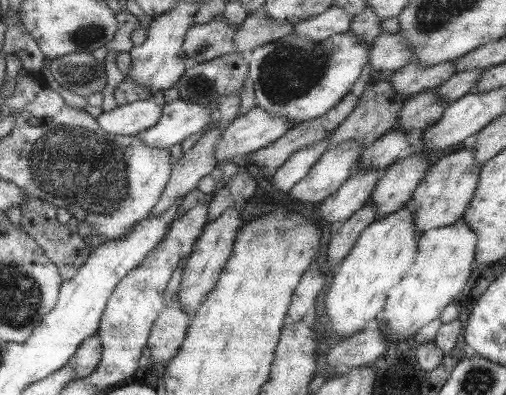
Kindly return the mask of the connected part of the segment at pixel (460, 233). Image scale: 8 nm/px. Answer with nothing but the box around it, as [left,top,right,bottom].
[381,218,477,340]

